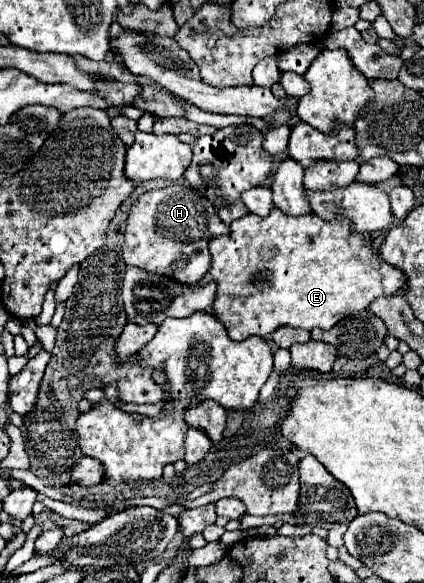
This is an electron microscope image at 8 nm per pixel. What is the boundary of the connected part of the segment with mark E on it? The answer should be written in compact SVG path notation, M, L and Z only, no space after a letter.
M274 208L266 218L248 214L234 220L230 230L230 234L210 240L212 264L200 284L216 282L216 300L210 314L224 324L232 340L246 340L250 336L270 338L280 326L302 328L308 332L312 328L330 330L348 314L368 308L374 298L392 296L402 288L406 278L402 270L386 264L372 252L372 244L366 244L368 234L350 234L350 224L342 222L342 218L338 218L338 222L326 222L316 214L294 218Z

